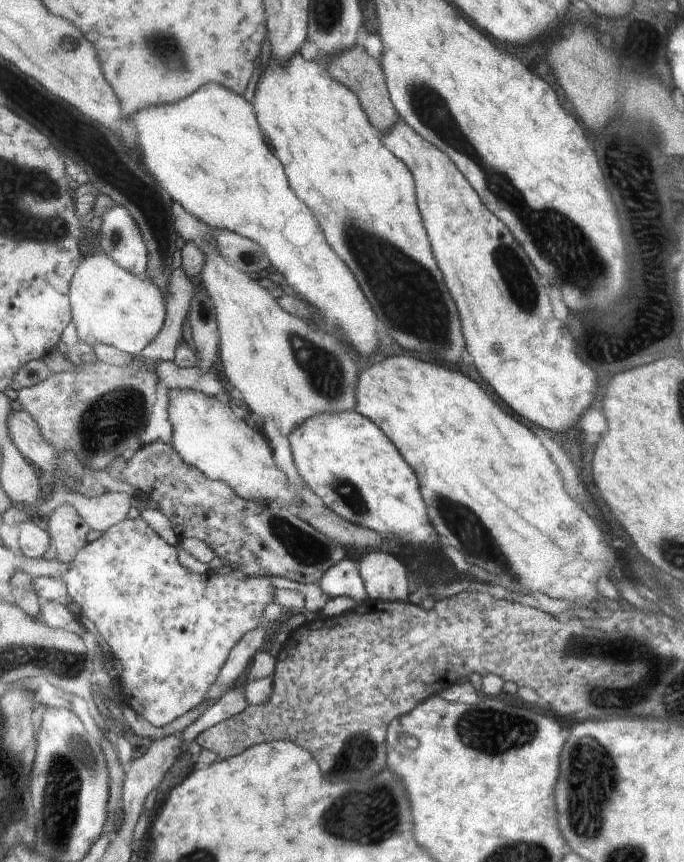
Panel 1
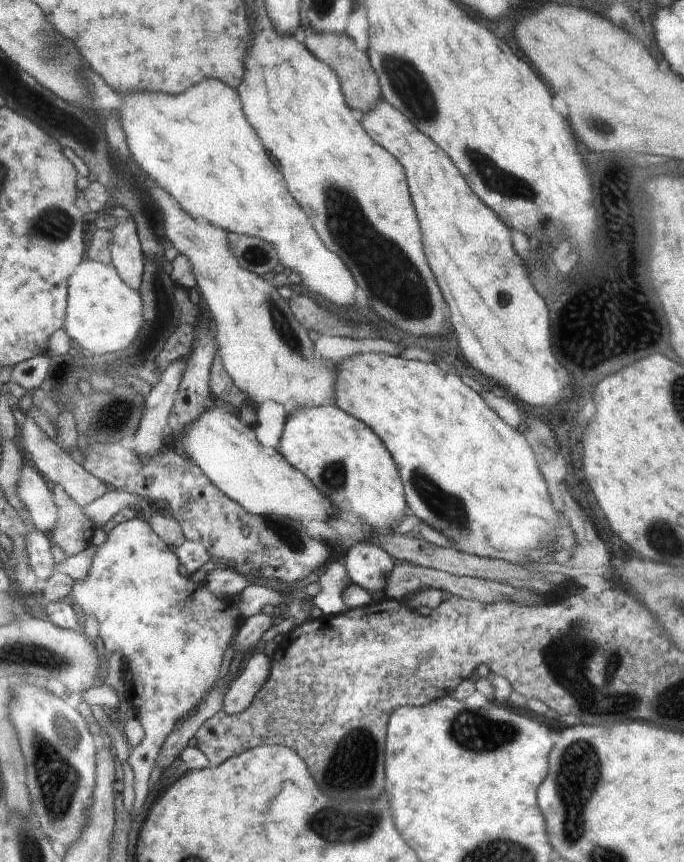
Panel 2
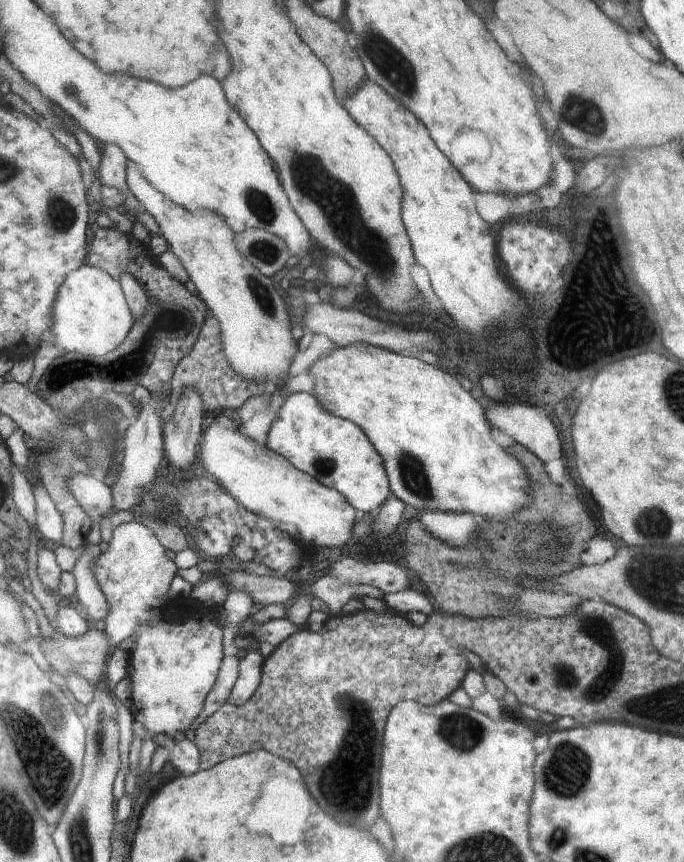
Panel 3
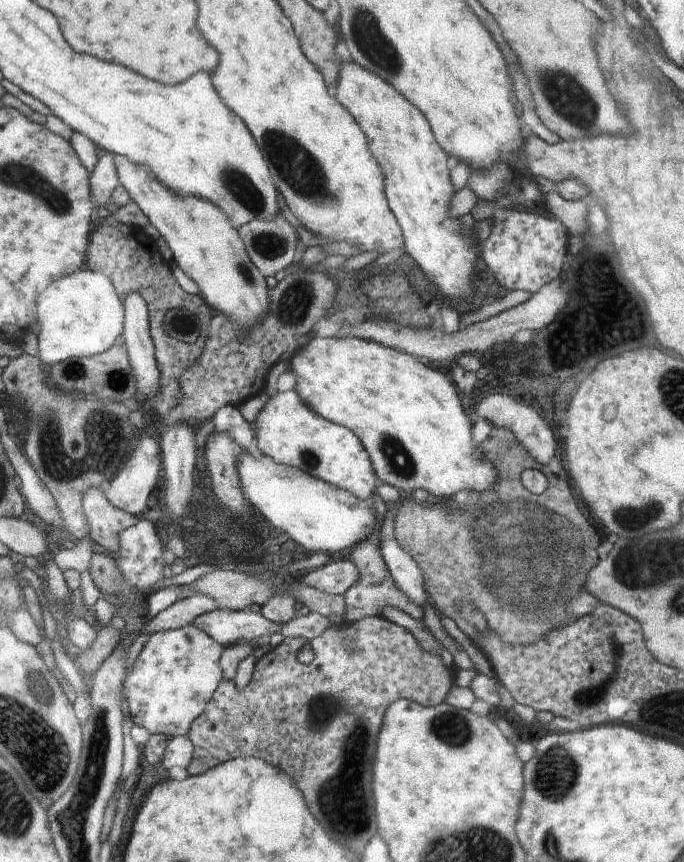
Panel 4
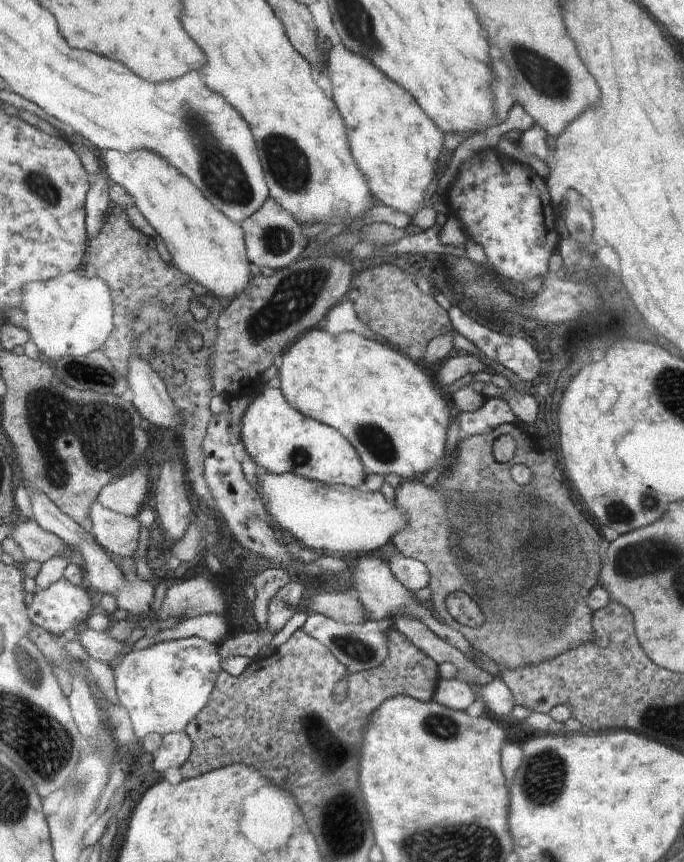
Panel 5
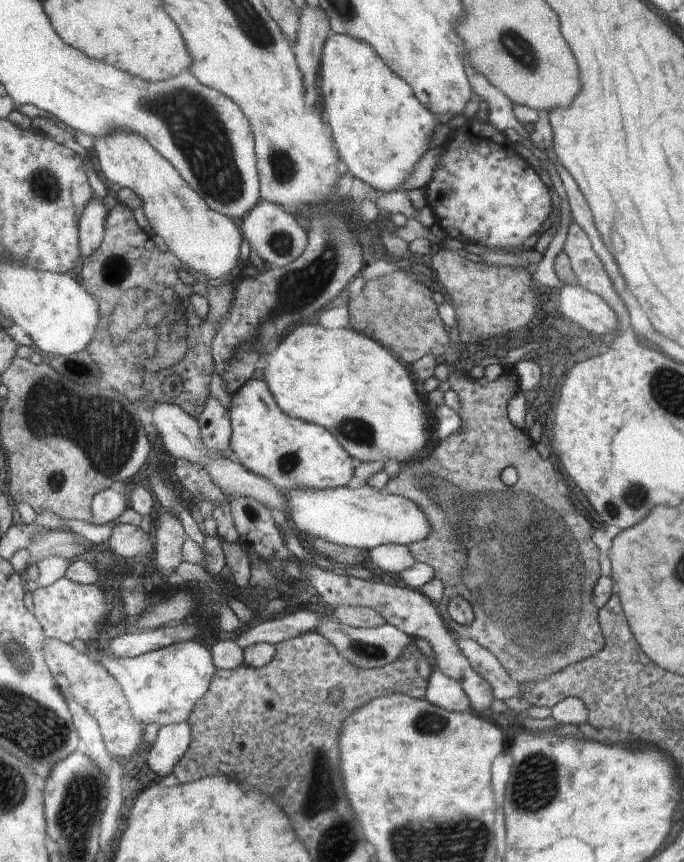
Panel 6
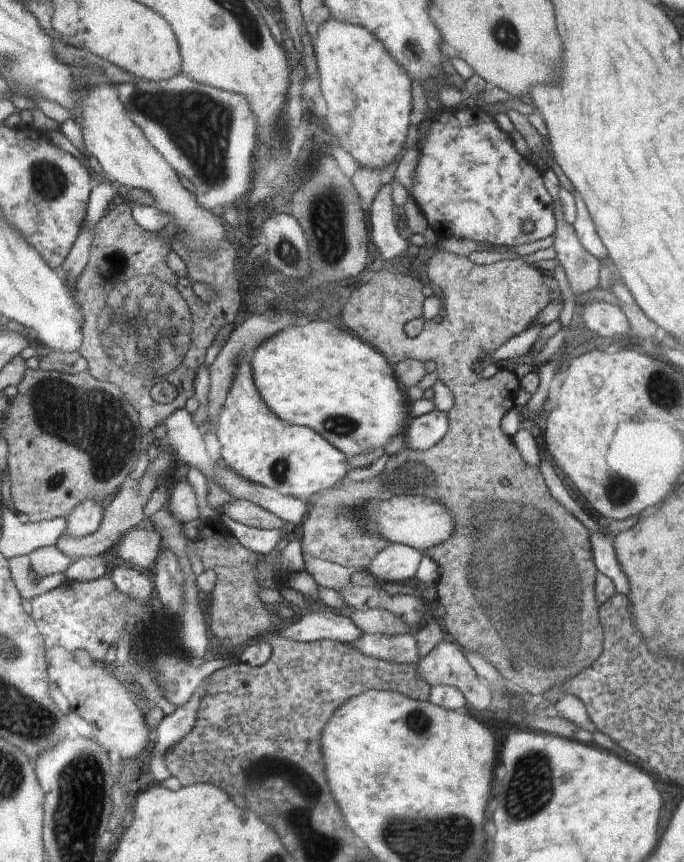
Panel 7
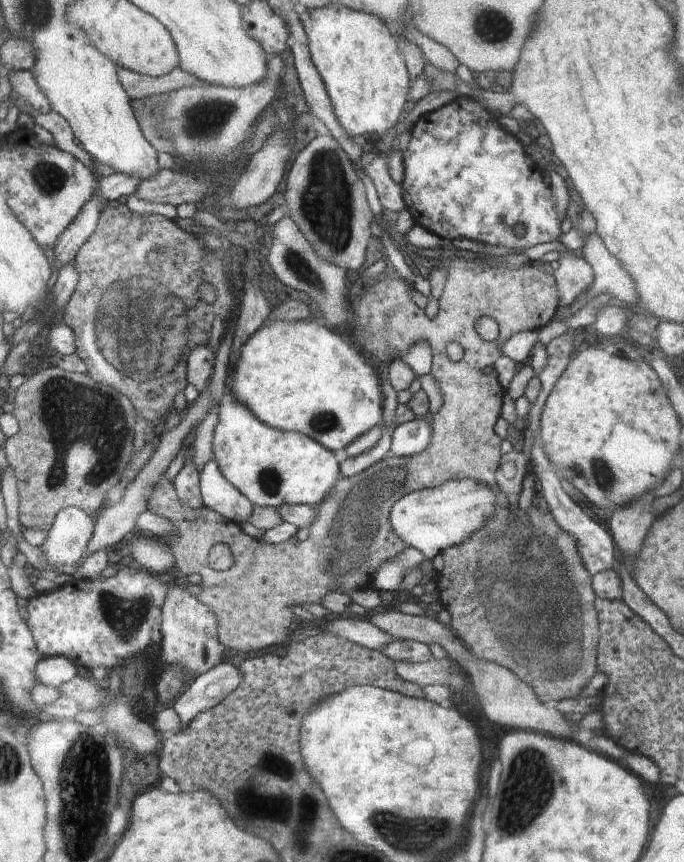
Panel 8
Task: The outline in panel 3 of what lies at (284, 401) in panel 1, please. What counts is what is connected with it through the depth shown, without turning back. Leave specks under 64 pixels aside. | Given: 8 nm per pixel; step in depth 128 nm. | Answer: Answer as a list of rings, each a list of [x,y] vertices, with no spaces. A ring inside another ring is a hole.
[[[134,161],[130,162],[127,171],[132,192],[155,218],[160,232],[197,285],[211,314],[222,323],[223,343],[234,368],[245,379],[257,383],[266,380],[270,389],[283,385],[296,344],[290,334],[290,320],[284,300],[276,292],[272,279],[248,262],[248,257],[237,244],[237,233],[220,213],[206,210],[192,212],[176,204],[144,176],[140,165]]]

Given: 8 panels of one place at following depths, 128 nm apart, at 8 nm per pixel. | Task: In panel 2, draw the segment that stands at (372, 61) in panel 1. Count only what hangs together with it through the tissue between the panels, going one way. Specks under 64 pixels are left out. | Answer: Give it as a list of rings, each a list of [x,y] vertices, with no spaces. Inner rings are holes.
[[[308,29],[305,32],[304,44],[310,51],[323,60],[330,68],[340,76],[344,96],[352,109],[365,113],[371,111],[372,107],[382,102],[381,86],[379,78],[373,68],[367,53],[356,48],[355,41],[346,33],[327,33],[326,31],[315,31]]]

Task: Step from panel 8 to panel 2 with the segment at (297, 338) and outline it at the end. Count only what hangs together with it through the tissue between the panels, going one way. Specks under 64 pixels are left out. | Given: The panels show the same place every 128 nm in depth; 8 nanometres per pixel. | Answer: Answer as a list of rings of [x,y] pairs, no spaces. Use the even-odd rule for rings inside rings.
[[[356,353],[336,364],[339,372],[334,404],[364,421],[386,448],[392,448],[395,464],[400,464],[400,472],[404,472],[410,514],[442,530],[458,550],[502,559],[516,566],[533,561],[526,555],[526,550],[538,549],[544,555],[573,552],[576,540],[570,521],[566,524],[566,518],[550,500],[546,480],[542,478],[534,452],[528,445],[530,439],[504,424],[458,376],[442,374],[442,370],[432,363],[414,362],[386,353]]]

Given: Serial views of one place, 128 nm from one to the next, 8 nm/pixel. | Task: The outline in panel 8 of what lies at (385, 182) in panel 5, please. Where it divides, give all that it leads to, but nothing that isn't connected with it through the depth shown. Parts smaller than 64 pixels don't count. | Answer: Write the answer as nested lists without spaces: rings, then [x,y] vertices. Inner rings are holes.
[[[334,2],[306,9],[299,19],[307,36],[312,62],[320,73],[342,128],[355,137],[384,134],[394,126],[402,116],[411,82],[386,23],[374,13],[349,9]]]

